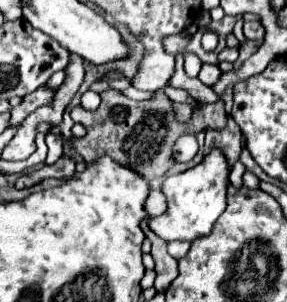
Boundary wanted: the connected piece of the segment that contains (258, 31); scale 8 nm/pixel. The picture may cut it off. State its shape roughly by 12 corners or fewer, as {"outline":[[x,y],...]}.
{"outline":[[244,22],[246,40],[264,38],[260,22]]}

